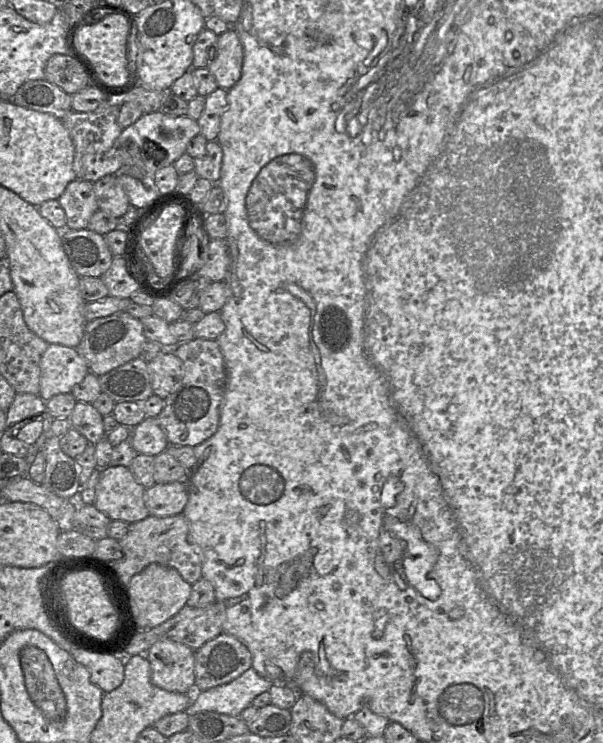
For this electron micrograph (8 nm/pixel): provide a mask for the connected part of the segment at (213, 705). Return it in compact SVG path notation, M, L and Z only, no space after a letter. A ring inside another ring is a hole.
M251 667L229 683L200 692L194 689L193 700L185 712L191 716L201 711L213 711L237 717L252 705L256 696L269 691L273 684Z

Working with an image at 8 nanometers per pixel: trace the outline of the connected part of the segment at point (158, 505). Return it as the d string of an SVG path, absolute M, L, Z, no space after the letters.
M186 480L155 483L144 492L144 503L149 514L157 517L182 514L187 500Z

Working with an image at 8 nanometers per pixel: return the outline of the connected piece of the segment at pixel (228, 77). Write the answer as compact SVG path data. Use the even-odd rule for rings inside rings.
M234 28L218 35L216 49L208 69L216 78L218 87L231 89L240 80L244 60L241 39Z

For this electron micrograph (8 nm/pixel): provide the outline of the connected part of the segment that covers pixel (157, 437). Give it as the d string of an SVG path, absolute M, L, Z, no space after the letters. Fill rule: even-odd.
M146 417L130 429L130 443L137 454L157 456L169 446L165 432L157 423L156 418Z

